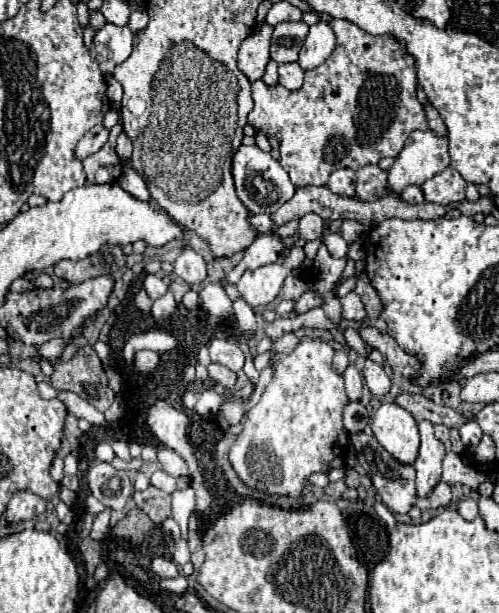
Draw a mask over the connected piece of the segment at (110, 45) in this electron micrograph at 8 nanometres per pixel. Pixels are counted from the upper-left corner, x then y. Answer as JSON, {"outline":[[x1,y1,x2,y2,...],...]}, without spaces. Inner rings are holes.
{"outline":[[106,23,96,31,92,39,90,55,98,61,104,77,110,77,114,67,128,59,132,51,132,37,134,35,126,25,120,27,114,23]]}

